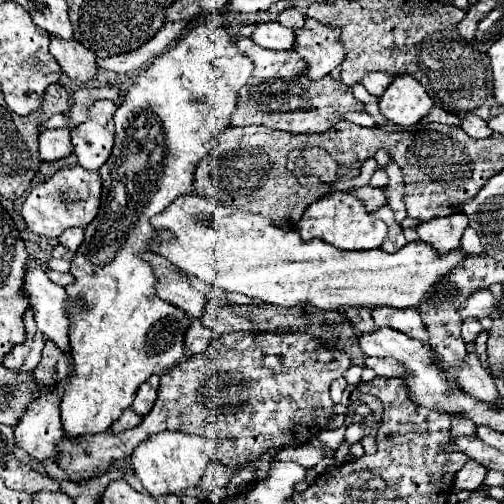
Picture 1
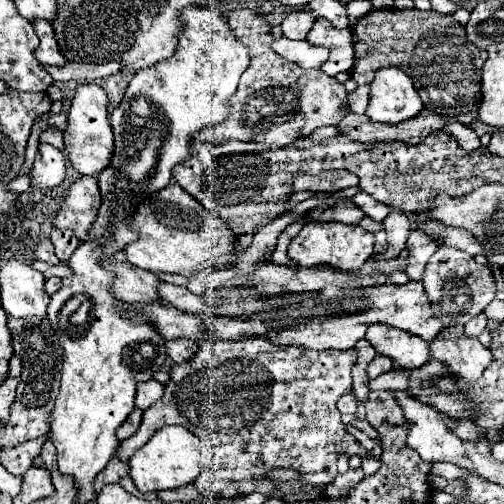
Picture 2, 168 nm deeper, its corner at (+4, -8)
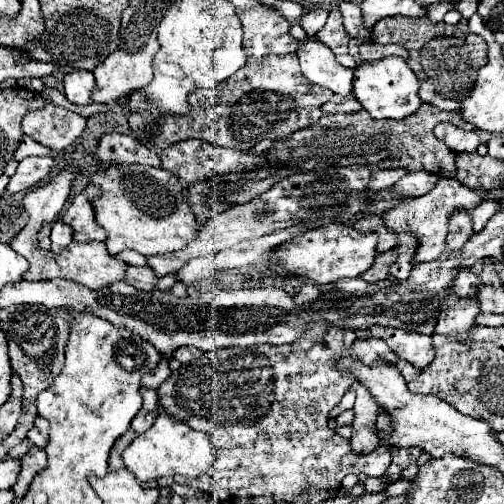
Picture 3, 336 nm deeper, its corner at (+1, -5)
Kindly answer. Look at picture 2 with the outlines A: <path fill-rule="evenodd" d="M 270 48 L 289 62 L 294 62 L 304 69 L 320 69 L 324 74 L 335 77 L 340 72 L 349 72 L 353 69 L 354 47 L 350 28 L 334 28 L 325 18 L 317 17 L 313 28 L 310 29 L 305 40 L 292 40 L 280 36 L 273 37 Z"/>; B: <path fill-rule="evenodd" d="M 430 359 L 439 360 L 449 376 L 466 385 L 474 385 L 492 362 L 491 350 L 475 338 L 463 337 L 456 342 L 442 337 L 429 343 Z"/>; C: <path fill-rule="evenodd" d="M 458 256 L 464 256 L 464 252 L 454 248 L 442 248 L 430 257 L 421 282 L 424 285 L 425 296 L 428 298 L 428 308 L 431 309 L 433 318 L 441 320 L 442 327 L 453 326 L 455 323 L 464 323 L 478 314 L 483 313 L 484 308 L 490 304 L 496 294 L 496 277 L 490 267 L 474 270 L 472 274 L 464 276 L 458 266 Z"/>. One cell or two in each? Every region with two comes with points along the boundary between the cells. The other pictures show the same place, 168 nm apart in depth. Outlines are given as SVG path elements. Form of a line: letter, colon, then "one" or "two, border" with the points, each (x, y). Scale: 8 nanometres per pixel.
A: two, border (304, 40), (309, 41), (313, 45), (323, 46), (328, 52), (326, 59), (319, 68)
B: one
C: one

